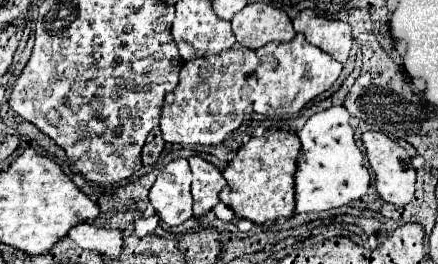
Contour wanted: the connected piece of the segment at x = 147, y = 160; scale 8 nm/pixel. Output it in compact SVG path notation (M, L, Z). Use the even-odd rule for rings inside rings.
M154 128L148 138L146 138L146 144L142 148L142 164L156 164L160 152L164 148L164 140L160 136L160 130Z

